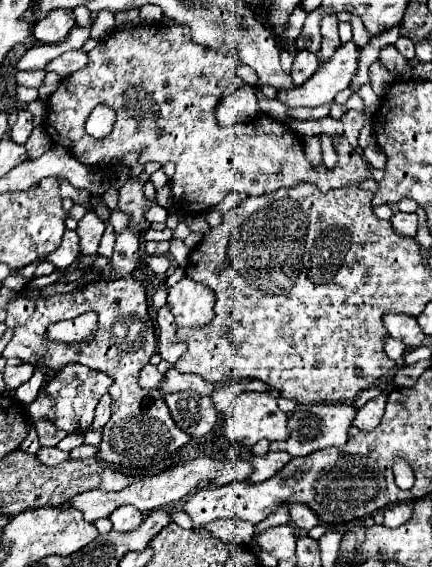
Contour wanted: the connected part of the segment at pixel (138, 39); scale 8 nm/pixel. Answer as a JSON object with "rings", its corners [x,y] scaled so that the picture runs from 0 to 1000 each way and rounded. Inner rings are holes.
{"rings":[[[322,42],[308,49],[266,53],[206,92],[201,116],[146,141],[127,166],[113,173],[104,229],[113,233],[123,250],[150,257],[183,286],[206,293],[248,289],[252,282],[275,279],[289,268],[322,268],[326,289],[400,286],[410,296],[405,316],[396,319],[400,353],[419,363],[428,377],[475,374],[516,356],[516,349],[539,335],[563,339],[572,346],[590,346],[632,339],[641,332],[669,332],[692,321],[725,321],[738,328],[743,339],[757,339],[766,332],[789,332],[799,325],[831,321],[836,314],[854,314],[854,289],[808,257],[808,250],[794,240],[771,254],[785,279],[780,293],[762,300],[748,289],[734,296],[720,293],[706,282],[692,240],[623,205],[604,205],[604,215],[572,215],[530,226],[507,222],[498,208],[498,187],[512,173],[512,162],[539,145],[549,116],[549,99],[512,99],[502,92],[488,92],[488,85],[451,78],[442,71],[438,49],[419,42]],[[225,183],[248,183],[271,198],[266,226],[252,240],[229,247],[197,233],[197,212]]]}

